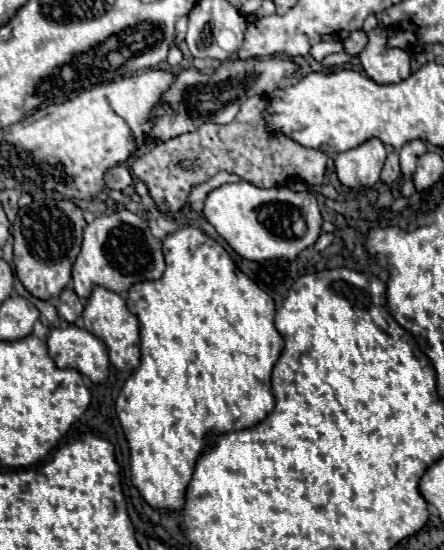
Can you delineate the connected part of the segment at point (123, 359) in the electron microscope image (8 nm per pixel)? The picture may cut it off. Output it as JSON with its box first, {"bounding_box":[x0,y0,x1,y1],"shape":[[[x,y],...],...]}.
{"bounding_box":[83,287,141,373],"shape":[[[95,287],[85,305],[85,311],[83,311],[83,323],[89,333],[99,337],[107,345],[109,361],[113,367],[117,367],[119,371],[129,371],[129,373],[139,367],[139,357],[141,357],[139,319],[127,309],[127,303],[121,295],[109,291],[105,287]]]}

